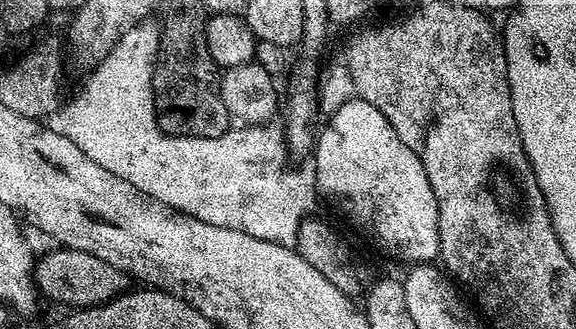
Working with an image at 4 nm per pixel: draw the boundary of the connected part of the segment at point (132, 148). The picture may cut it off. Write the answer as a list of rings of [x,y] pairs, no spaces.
[[[145,17],[135,23],[131,29],[120,38],[112,50],[109,51],[107,57],[102,60],[103,65],[98,65],[92,68],[89,80],[85,83],[85,88],[81,91],[81,96],[74,101],[73,104],[62,106],[58,110],[55,119],[59,121],[59,130],[63,137],[67,137],[72,142],[79,145],[79,149],[83,149],[83,153],[89,151],[87,157],[93,155],[91,161],[101,159],[105,163],[103,169],[109,167],[125,167],[125,175],[129,175],[127,182],[130,179],[137,179],[137,187],[139,190],[150,195],[153,199],[158,199],[160,203],[166,203],[168,207],[174,207],[176,211],[182,211],[185,215],[193,215],[199,221],[207,221],[211,225],[219,225],[227,229],[235,229],[242,231],[248,235],[259,235],[262,237],[277,237],[281,231],[281,226],[285,223],[285,207],[302,207],[303,210],[309,211],[317,203],[317,195],[319,196],[319,188],[315,182],[314,172],[296,171],[293,167],[288,167],[285,164],[285,155],[287,156],[287,135],[286,132],[281,132],[274,125],[241,125],[236,129],[231,129],[223,137],[195,137],[194,135],[169,135],[163,131],[157,123],[157,113],[153,110],[153,75],[154,66],[157,64],[159,41],[161,40],[161,23],[154,18]]]

